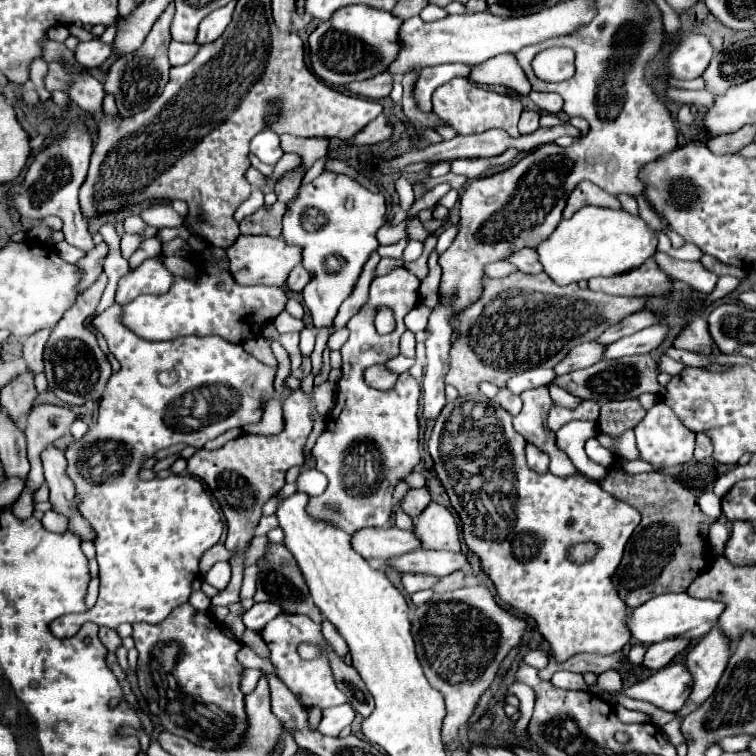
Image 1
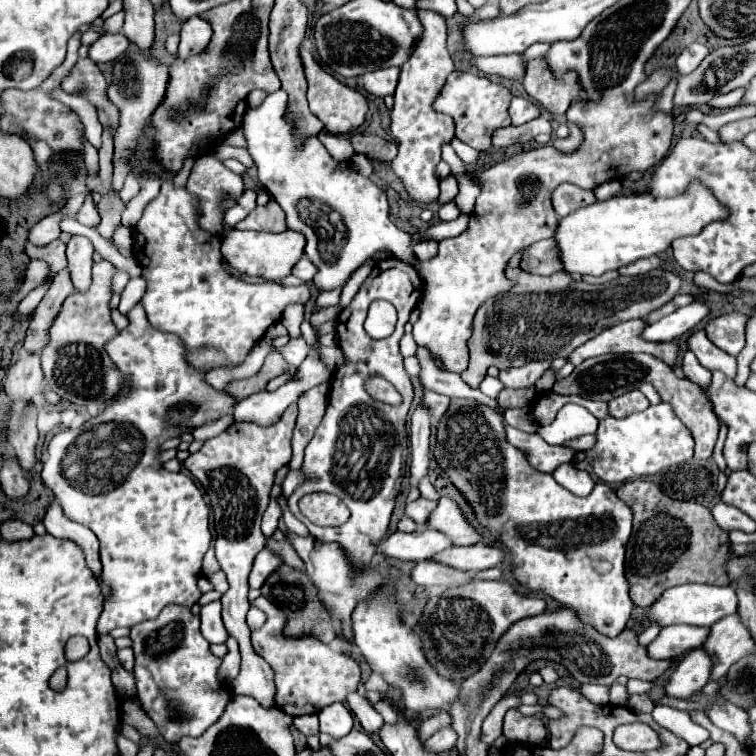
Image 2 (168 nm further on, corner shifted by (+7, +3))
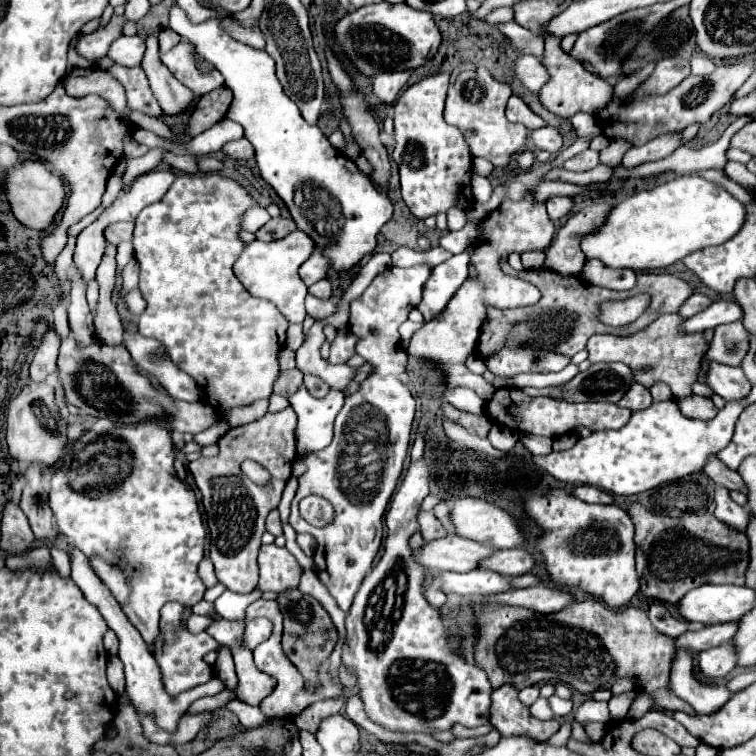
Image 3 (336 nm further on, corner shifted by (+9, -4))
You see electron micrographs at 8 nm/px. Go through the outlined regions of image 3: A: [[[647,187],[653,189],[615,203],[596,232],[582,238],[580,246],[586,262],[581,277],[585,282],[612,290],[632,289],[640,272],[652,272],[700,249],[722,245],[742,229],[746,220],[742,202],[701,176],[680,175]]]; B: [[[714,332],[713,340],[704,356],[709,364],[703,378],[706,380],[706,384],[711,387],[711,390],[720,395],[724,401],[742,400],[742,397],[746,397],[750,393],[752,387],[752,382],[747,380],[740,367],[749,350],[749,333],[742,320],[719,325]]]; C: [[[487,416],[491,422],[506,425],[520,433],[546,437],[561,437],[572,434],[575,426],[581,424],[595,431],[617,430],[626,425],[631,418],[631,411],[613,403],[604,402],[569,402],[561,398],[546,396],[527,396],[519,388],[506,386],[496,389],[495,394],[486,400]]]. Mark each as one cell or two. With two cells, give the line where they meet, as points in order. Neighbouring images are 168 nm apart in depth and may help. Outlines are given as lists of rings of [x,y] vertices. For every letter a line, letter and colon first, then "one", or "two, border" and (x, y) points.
A: two, border (586, 260), (596, 258), (611, 268), (630, 268), (638, 273)
B: two, border (708, 361), (715, 360), (719, 363), (739, 366)
C: one

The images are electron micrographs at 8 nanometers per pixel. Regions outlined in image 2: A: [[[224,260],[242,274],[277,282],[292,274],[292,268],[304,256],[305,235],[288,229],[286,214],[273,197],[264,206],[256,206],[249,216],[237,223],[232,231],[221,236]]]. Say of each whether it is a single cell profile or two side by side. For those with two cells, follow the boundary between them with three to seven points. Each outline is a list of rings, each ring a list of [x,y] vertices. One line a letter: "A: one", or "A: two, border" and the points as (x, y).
A: two, border (234, 229), (272, 232), (287, 229)

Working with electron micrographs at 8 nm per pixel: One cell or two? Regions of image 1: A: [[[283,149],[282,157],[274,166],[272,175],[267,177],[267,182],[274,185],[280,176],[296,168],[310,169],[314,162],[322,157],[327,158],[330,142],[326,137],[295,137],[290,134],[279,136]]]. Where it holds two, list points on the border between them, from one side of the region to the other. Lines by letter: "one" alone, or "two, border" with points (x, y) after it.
A: two, border (283, 152), (295, 152), (302, 159), (303, 167)

